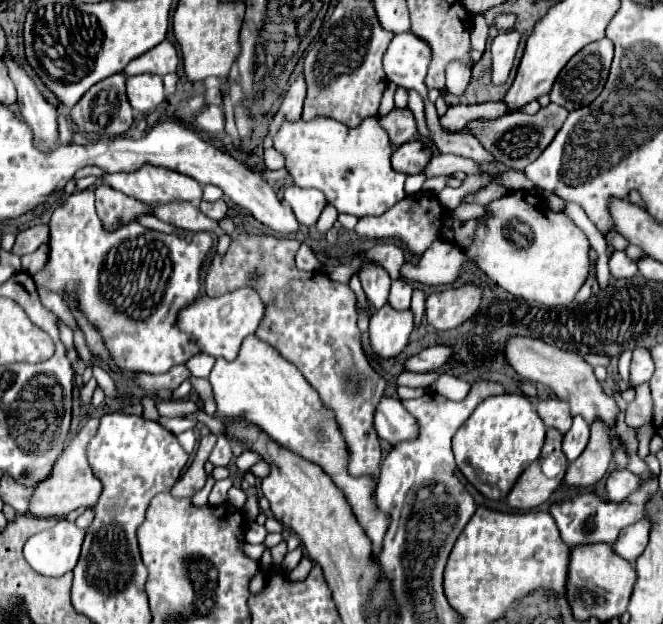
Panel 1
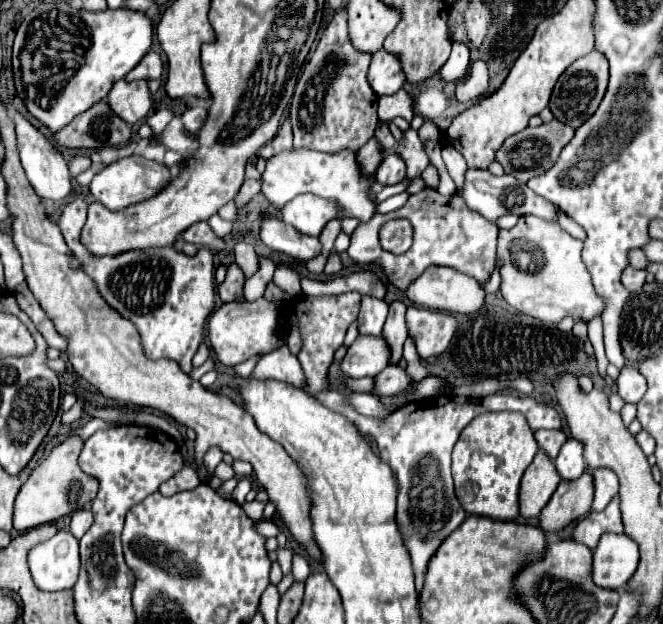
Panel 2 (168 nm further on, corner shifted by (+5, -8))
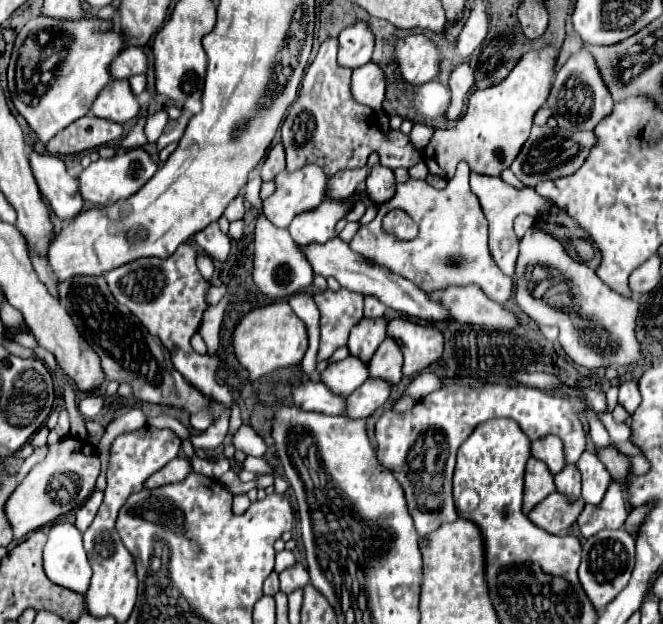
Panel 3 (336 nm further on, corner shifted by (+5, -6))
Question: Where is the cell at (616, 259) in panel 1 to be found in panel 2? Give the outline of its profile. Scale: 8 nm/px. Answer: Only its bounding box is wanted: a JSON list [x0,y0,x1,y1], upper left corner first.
[621,266,647,292]

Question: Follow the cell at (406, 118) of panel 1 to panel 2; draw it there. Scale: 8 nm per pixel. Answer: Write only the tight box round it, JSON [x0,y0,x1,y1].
[357,138,381,176]

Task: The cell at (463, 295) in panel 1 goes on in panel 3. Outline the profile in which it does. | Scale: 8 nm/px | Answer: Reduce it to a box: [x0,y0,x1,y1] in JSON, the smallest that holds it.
[387,316,443,376]

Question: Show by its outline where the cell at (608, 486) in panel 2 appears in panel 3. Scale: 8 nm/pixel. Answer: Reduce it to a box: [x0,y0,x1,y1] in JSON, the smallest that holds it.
[577,452,611,504]

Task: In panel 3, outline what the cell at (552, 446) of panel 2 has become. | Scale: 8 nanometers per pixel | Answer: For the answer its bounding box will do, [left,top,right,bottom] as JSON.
[533,436,565,474]

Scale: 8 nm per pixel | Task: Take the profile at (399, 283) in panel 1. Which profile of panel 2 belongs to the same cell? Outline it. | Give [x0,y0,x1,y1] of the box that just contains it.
[383,302,407,364]

